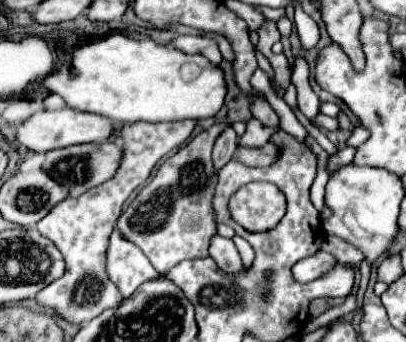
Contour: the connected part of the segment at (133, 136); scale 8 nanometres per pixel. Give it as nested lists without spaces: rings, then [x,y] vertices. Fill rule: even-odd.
[[[180,120],[180,122],[134,122],[130,126],[122,128],[122,140],[124,140],[124,156],[122,164],[116,172],[116,176],[86,194],[78,198],[66,198],[58,206],[50,210],[40,222],[38,230],[42,236],[52,240],[56,248],[62,252],[66,262],[66,272],[62,278],[48,284],[44,290],[36,294],[36,302],[44,308],[54,310],[56,316],[66,320],[68,324],[82,324],[96,316],[100,316],[104,310],[118,306],[124,296],[120,290],[116,290],[116,284],[110,282],[106,268],[104,268],[104,254],[108,250],[108,238],[116,226],[118,216],[122,214],[122,204],[126,198],[148,180],[154,164],[170,154],[176,146],[180,146],[190,132],[194,130],[194,120]]]

